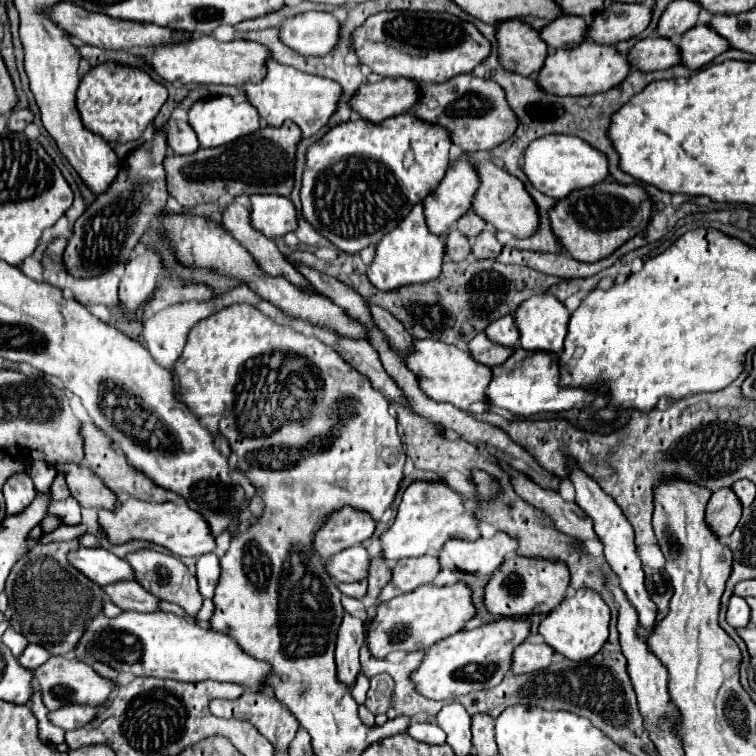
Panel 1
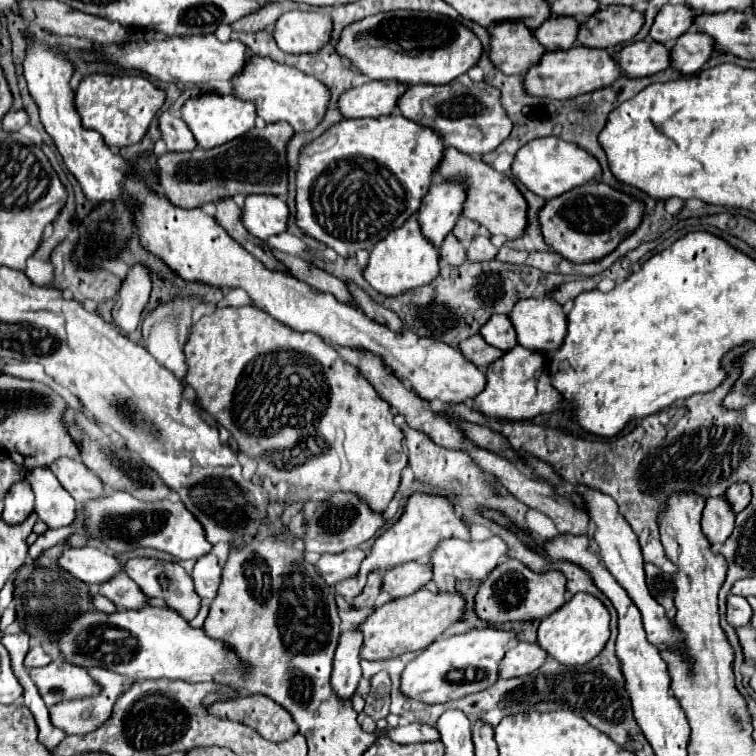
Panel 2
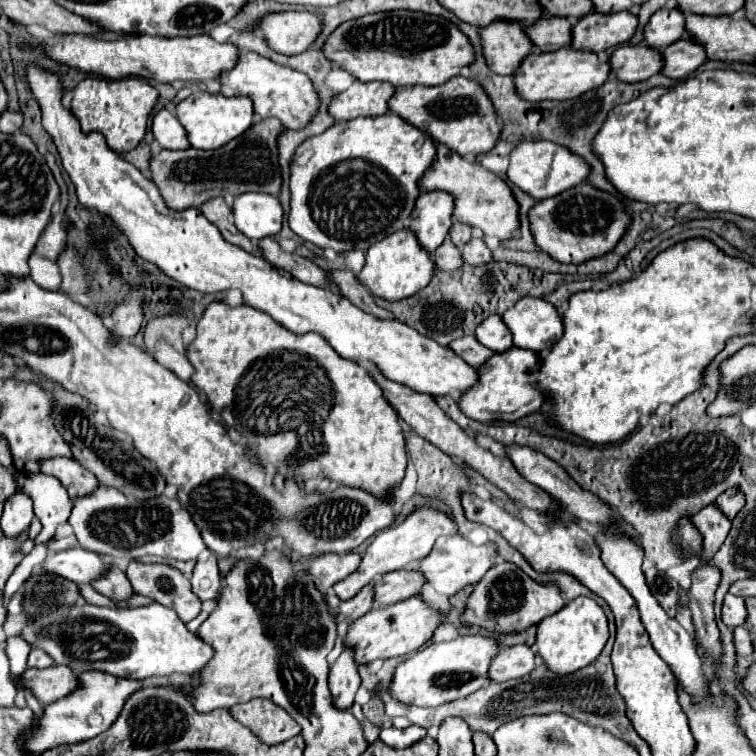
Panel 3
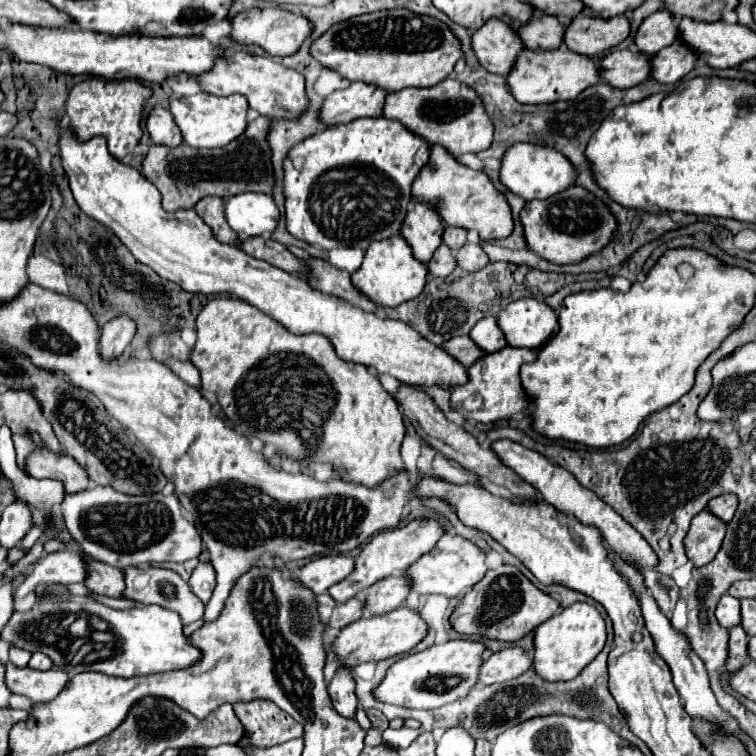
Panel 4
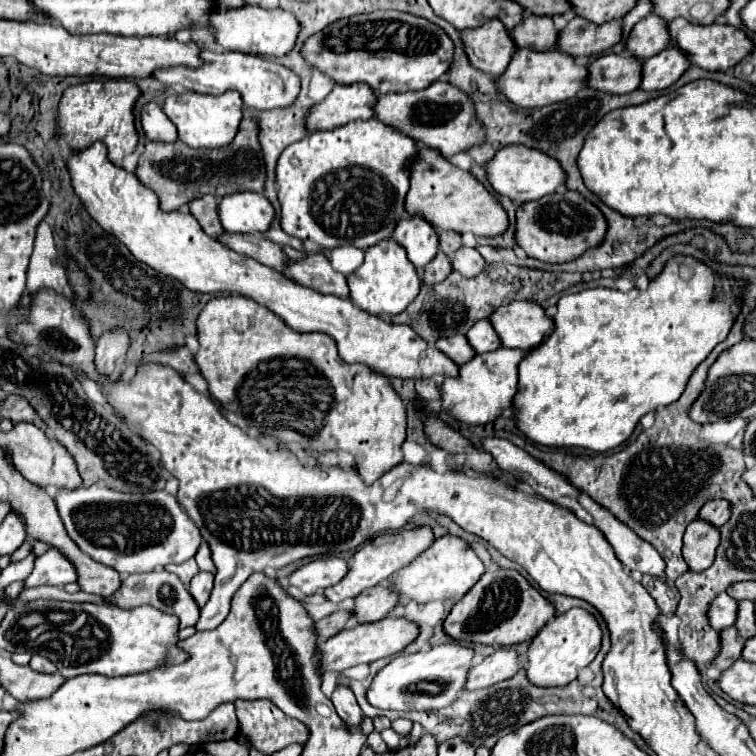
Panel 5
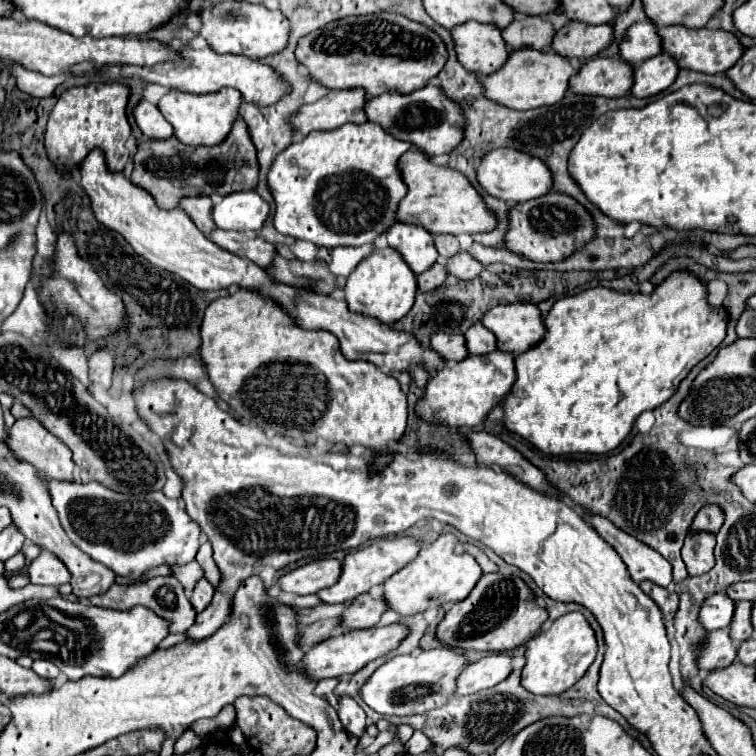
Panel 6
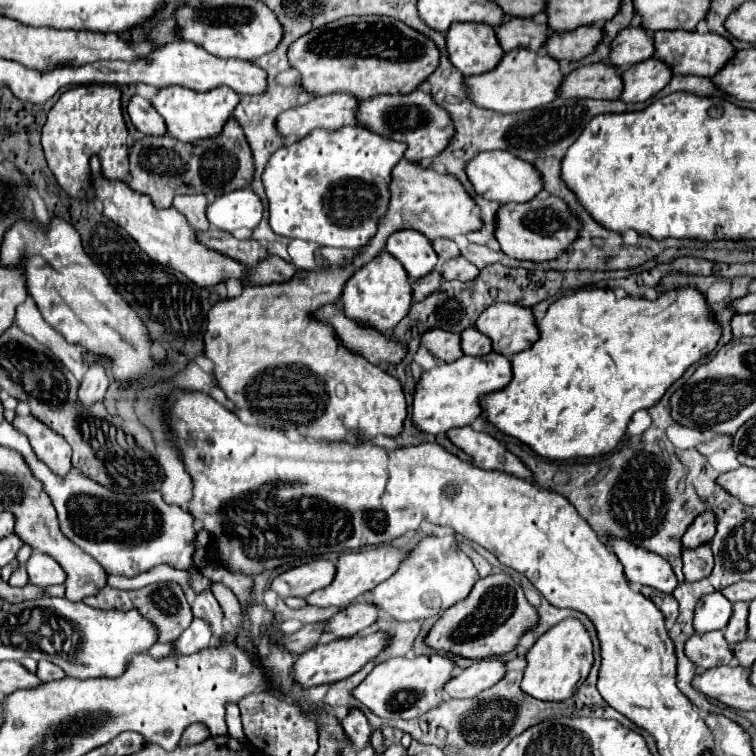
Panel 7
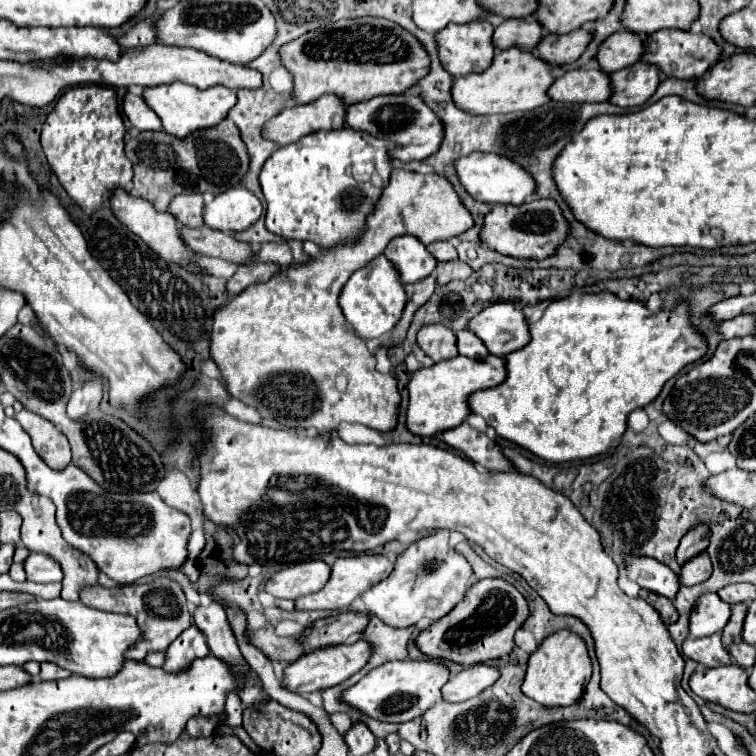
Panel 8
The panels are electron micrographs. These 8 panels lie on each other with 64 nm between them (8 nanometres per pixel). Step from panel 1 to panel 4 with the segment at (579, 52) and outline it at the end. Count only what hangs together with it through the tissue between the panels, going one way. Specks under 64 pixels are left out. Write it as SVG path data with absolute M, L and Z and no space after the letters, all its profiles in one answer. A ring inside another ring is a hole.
M568 48L548 50L548 52L532 52L522 50L506 76L506 84L510 88L510 94L520 104L552 104L558 100L574 100L582 90L588 86L594 86L600 82L598 66L594 60L570 52Z

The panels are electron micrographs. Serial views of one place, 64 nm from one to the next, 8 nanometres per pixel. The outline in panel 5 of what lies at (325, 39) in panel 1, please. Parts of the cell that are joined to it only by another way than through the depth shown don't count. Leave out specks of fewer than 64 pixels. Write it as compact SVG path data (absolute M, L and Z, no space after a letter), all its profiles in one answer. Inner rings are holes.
M240 6L240 8L228 8L222 12L212 12L210 14L210 26L214 28L214 40L218 46L224 50L234 50L234 52L244 52L244 54L262 54L262 56L284 56L292 50L296 36L300 32L300 24L296 18L282 10L266 10L262 6Z

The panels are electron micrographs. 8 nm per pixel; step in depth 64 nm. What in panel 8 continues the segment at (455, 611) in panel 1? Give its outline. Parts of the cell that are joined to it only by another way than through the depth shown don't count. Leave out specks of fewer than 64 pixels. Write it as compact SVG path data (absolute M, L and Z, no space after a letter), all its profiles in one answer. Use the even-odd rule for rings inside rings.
M364 640L302 654L296 662L292 662L284 668L284 678L282 678L284 688L290 692L296 692L296 694L310 694L310 692L320 692L320 690L332 688L332 686L348 680L352 674L356 674L364 666L364 662L368 662L368 658L370 658L370 644Z

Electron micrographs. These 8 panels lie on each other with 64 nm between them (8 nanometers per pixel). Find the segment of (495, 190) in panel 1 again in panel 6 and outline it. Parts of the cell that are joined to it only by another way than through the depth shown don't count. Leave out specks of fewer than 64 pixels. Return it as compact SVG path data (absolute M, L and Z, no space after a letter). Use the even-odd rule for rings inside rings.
M414 146L400 158L398 170L404 184L408 186L408 194L398 204L396 222L422 226L430 234L452 234L452 236L490 232L496 226L496 218L486 208L480 194L460 172L446 166L430 164L428 156L416 150Z

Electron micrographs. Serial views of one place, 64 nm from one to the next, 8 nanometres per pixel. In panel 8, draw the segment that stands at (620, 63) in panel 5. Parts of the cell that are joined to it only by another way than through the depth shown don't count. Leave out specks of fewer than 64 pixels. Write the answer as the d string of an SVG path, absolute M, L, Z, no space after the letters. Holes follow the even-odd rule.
M576 68L560 76L550 88L548 96L554 102L606 102L610 96L610 80L600 68Z

